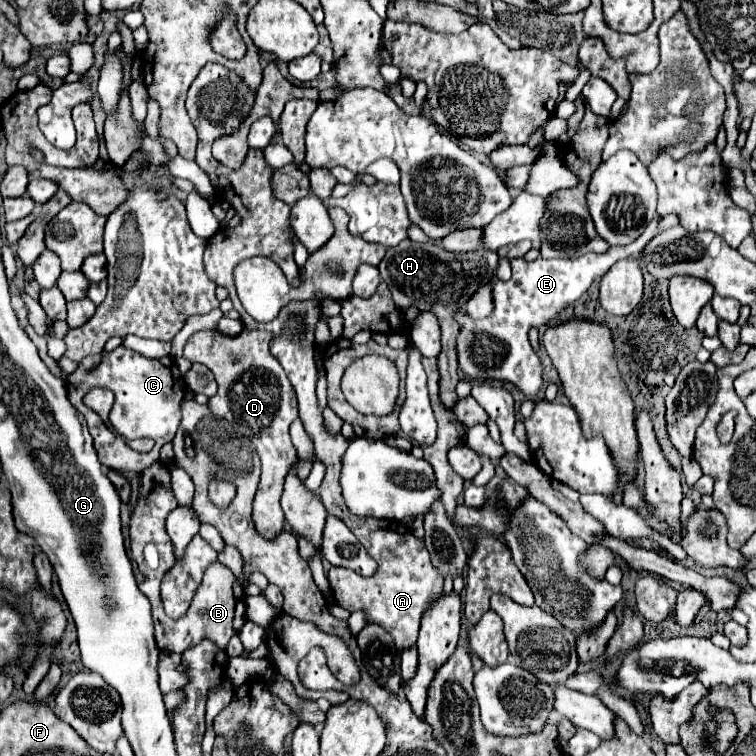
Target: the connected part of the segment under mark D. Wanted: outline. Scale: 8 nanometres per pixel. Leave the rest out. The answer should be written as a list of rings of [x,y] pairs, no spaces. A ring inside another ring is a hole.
[[[247,329],[237,337],[227,337],[221,331],[197,331],[185,343],[185,357],[209,367],[219,385],[215,397],[207,401],[211,413],[225,419],[241,437],[251,439],[259,453],[261,481],[253,501],[253,523],[255,531],[267,541],[283,531],[285,519],[279,499],[283,481],[297,463],[297,451],[289,437],[289,425],[297,419],[297,399],[283,367],[269,355],[269,343],[271,333]]]

